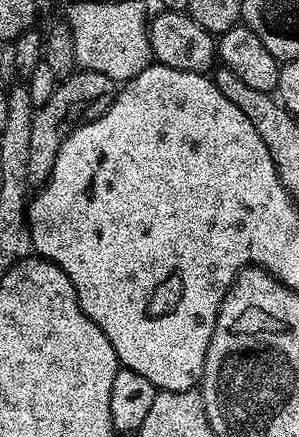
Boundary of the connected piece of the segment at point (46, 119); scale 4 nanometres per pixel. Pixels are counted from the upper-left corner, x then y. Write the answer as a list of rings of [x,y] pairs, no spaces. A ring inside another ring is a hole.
[[[79,68],[70,77],[59,81],[54,88],[52,99],[44,103],[44,107],[36,110],[32,119],[32,136],[28,146],[27,182],[44,183],[50,178],[52,167],[56,163],[56,155],[64,143],[64,139],[73,129],[86,121],[94,121],[108,107],[112,107],[116,83],[108,75],[100,75],[91,69]]]

